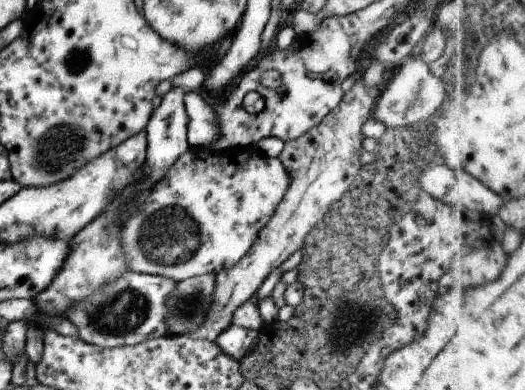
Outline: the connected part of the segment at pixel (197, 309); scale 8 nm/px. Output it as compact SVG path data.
M216 274L188 278L177 283L177 290L167 300L167 330L171 335L187 335L201 326L207 310L213 306Z

